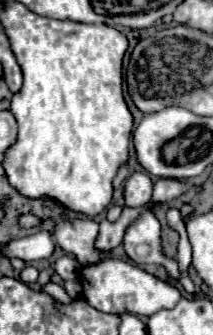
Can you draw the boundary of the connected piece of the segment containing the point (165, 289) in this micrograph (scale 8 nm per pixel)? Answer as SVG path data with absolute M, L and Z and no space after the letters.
M103 258L99 262L93 264L85 264L79 272L79 282L83 286L83 298L85 302L89 302L95 310L101 310L105 314L123 314L123 312L131 312L131 314L145 314L151 316L157 310L169 310L173 308L179 300L181 294L177 288L169 286L167 282L161 282L159 278L147 274L145 270L131 266L123 260L115 260L115 258Z

